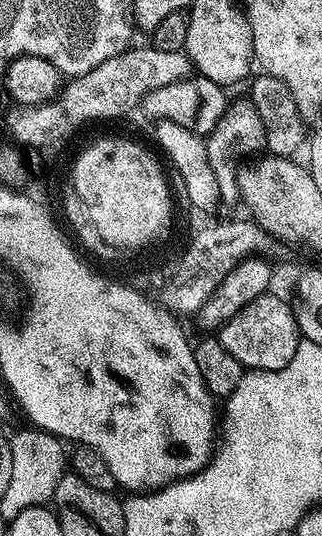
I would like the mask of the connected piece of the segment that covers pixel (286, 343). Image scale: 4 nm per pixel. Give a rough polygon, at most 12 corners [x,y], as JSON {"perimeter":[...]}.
{"perimeter":[[258,296],[218,331],[245,371],[281,370],[302,341],[296,311]]}

